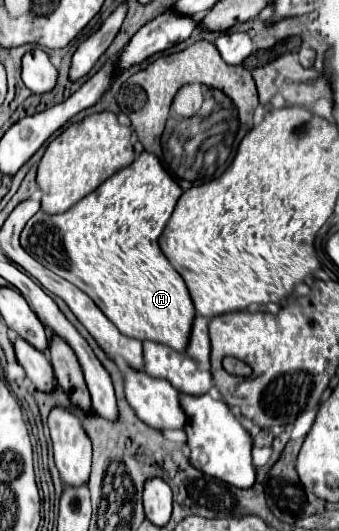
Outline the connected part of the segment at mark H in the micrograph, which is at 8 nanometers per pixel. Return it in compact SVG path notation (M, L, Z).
M142 151L128 167L116 171L112 177L108 177L108 181L104 181L96 191L86 195L66 213L46 215L44 211L38 211L26 223L20 245L38 263L82 289L124 335L140 341L148 339L164 343L176 351L184 351L194 319L194 305L182 277L172 269L158 247L158 237L180 195L180 185L158 157Z

